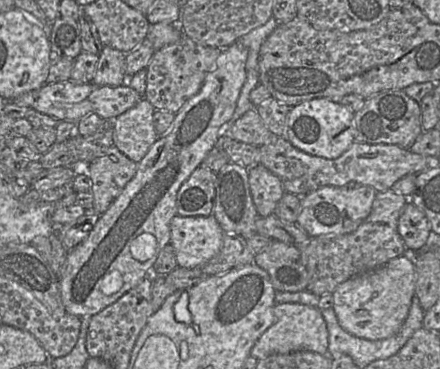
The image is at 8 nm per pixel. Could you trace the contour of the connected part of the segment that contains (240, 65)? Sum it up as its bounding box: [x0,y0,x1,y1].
[59,38,248,317]

